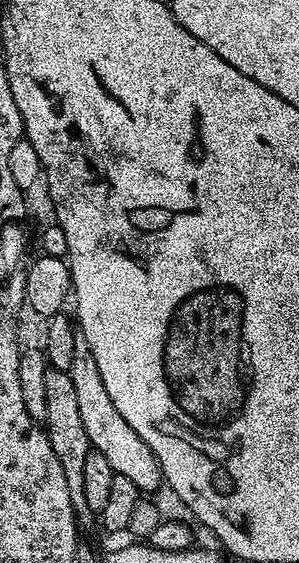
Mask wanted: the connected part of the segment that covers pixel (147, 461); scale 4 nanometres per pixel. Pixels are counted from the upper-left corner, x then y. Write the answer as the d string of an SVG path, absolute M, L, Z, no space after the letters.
M78 336L75 340L75 357L68 372L71 384L75 384L75 400L79 403L83 428L87 428L90 447L103 452L113 473L127 476L138 492L162 489L161 465L155 460L151 448L147 448L147 444L143 444L140 436L129 427L127 420L119 416L115 404L111 404L111 396L107 396L107 388L103 388L103 380L95 368L95 356L91 356L91 348L83 337Z

